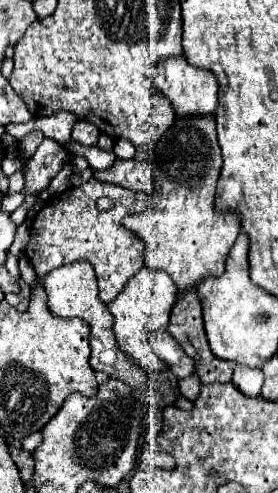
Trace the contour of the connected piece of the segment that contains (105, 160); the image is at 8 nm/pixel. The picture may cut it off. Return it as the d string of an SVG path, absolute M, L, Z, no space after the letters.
M73 139L68 143L68 150L74 153L74 155L86 156L89 166L97 170L110 168L116 159L113 151L104 151L98 146L84 147Z

